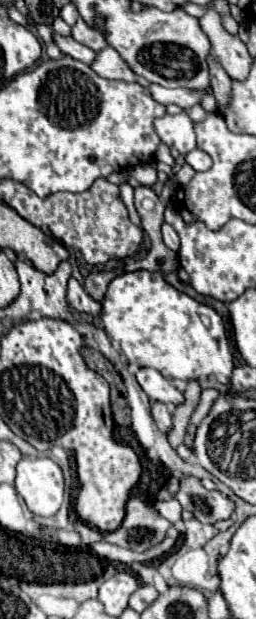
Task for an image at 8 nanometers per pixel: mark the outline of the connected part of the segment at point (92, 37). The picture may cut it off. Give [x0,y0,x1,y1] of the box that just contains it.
[71,19,107,51]

